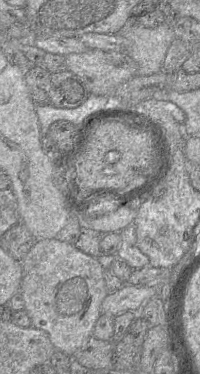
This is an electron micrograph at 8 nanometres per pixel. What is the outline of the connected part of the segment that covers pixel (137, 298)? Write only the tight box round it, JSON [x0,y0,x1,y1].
[101,284,159,317]

